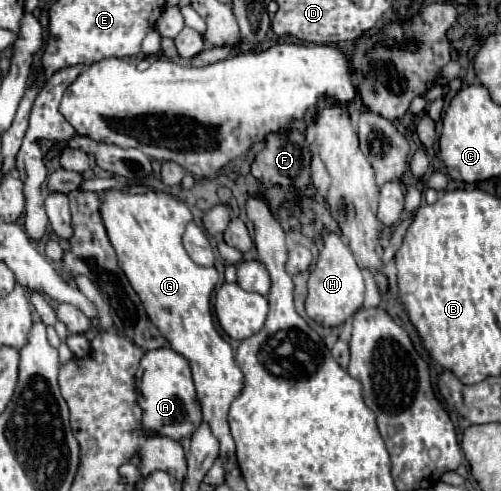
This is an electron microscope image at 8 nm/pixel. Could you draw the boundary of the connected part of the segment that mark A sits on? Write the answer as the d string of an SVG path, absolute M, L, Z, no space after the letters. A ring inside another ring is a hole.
M164 347L164 349L146 351L140 365L142 365L144 373L142 373L142 381L140 381L138 403L144 409L146 429L158 431L172 439L182 439L182 437L192 435L202 421L202 409L196 399L188 361L182 355L178 355L176 351Z

